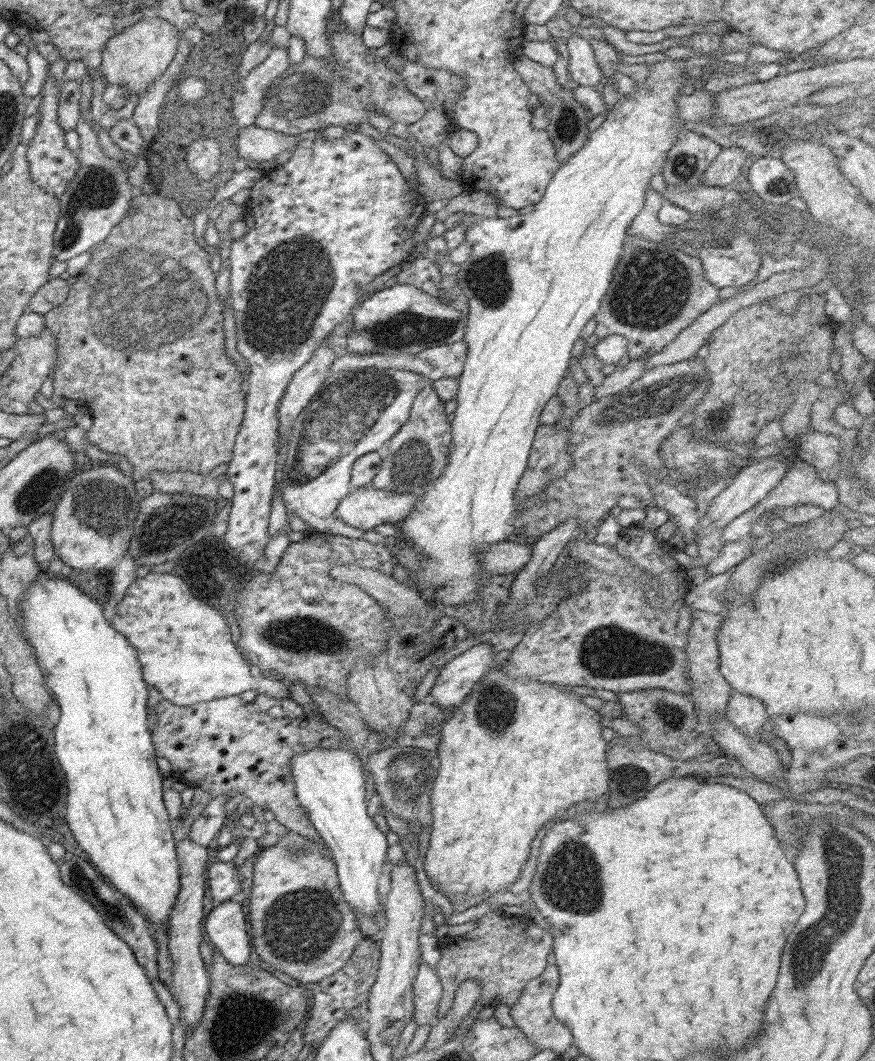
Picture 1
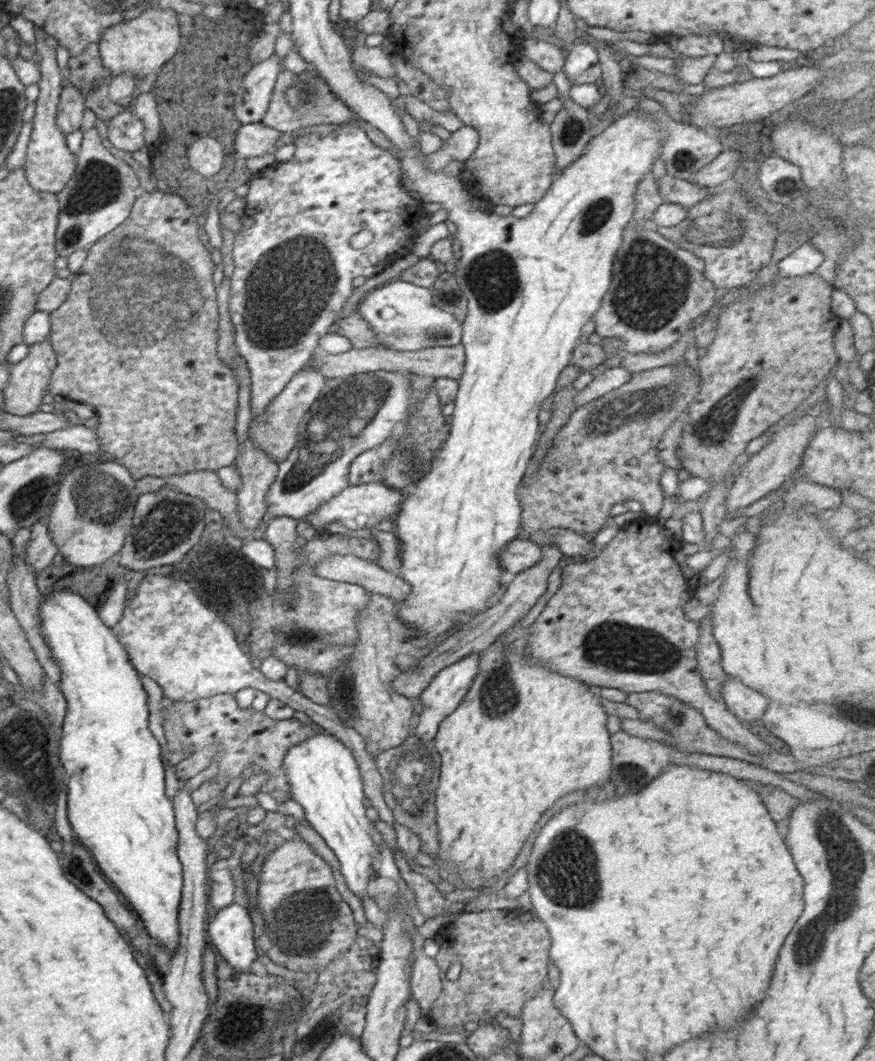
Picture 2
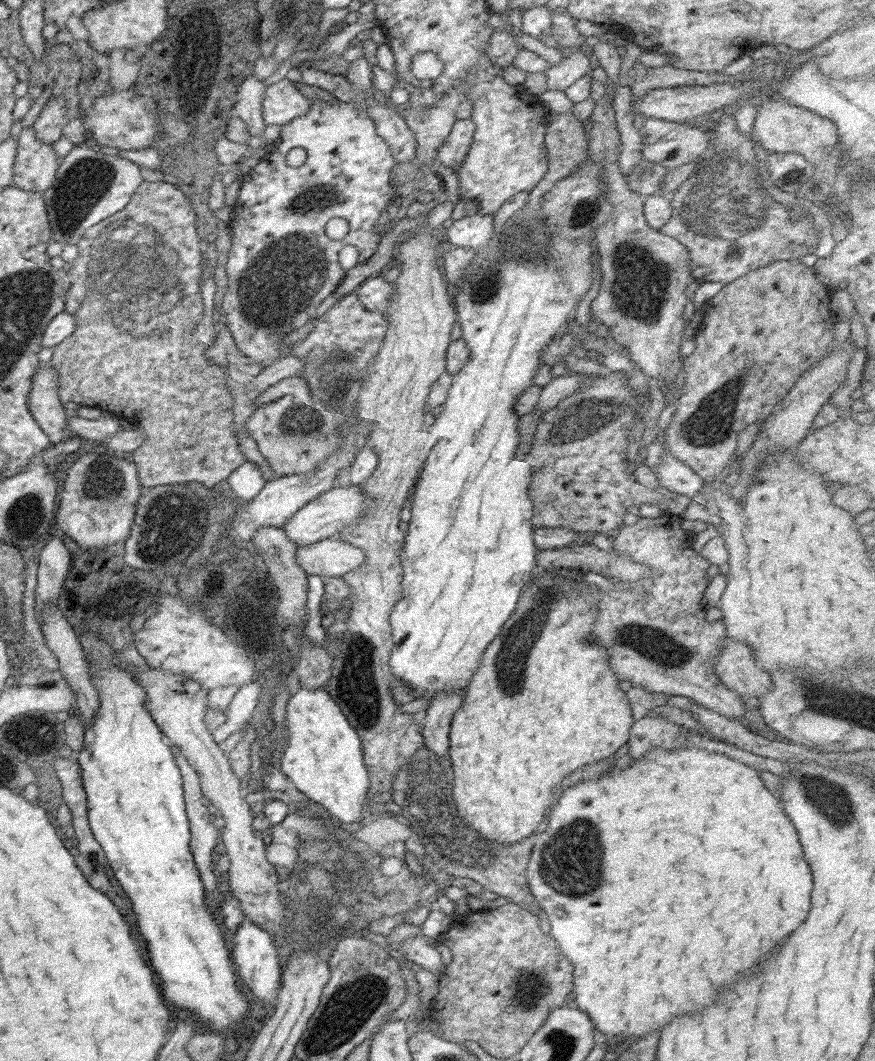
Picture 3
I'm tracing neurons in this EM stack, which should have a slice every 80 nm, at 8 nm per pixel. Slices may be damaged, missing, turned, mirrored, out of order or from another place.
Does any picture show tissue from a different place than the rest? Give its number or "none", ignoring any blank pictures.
none

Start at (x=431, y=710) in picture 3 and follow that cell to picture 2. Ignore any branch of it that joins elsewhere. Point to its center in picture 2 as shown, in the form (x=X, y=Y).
(x=445, y=693)

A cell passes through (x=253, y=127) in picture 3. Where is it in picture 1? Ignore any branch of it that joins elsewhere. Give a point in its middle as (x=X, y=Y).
(x=249, y=101)

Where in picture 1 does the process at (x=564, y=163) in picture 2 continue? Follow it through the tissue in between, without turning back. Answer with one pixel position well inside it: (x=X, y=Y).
(x=569, y=119)

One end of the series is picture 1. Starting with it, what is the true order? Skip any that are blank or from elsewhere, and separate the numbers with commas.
1, 2, 3

